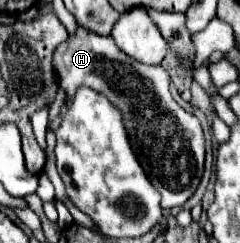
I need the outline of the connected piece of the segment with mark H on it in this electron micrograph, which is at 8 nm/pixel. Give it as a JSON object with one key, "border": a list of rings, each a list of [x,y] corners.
{"border":[[[76,26],[74,34],[70,34],[68,40],[62,42],[54,50],[54,70],[56,70],[58,84],[68,92],[66,104],[74,98],[76,88],[84,84],[84,86],[90,86],[96,92],[104,94],[118,110],[124,112],[124,124],[126,124],[128,134],[130,134],[130,144],[136,152],[142,168],[146,170],[150,182],[162,194],[160,206],[164,210],[172,210],[176,206],[182,206],[196,192],[200,178],[202,178],[202,172],[204,172],[202,126],[192,114],[188,114],[186,110],[182,110],[174,102],[174,98],[170,96],[170,76],[162,66],[146,66],[142,62],[136,62],[134,58],[130,58],[122,50],[118,50],[112,36],[98,36],[98,34],[94,34],[82,26]]]}

